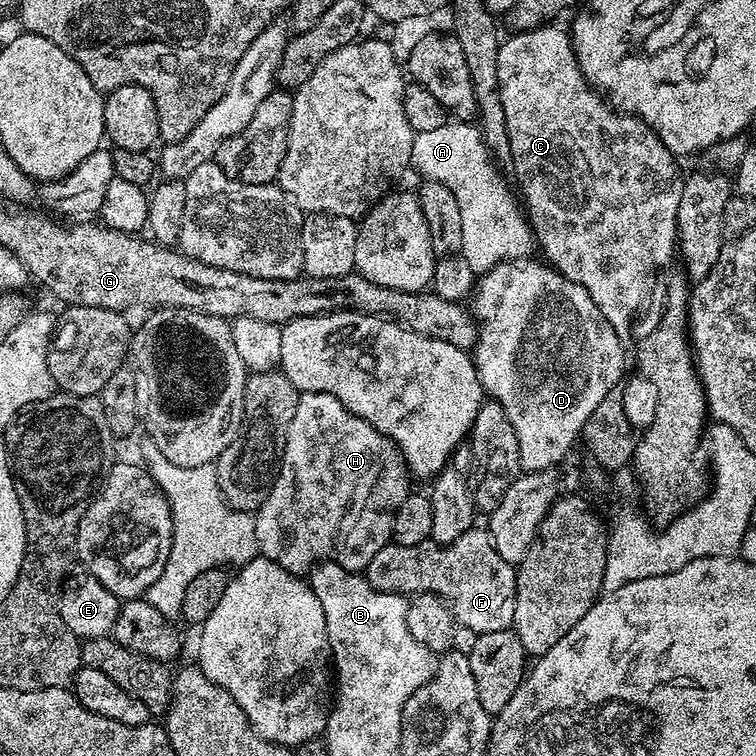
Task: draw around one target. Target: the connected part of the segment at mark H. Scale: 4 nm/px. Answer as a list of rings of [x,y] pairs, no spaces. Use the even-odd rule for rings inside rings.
[[[325,392],[303,393],[298,398],[298,410],[294,410],[294,418],[288,427],[284,452],[280,456],[280,467],[276,474],[274,486],[270,490],[266,502],[262,502],[260,509],[254,513],[256,546],[259,555],[276,562],[278,566],[282,566],[283,570],[290,571],[294,576],[299,577],[311,573],[312,569],[321,562],[337,564],[346,569],[347,572],[359,573],[361,570],[367,569],[370,558],[374,558],[374,554],[378,554],[378,550],[382,550],[382,546],[386,546],[392,539],[394,514],[398,510],[398,506],[402,506],[402,502],[406,502],[410,491],[408,480],[410,481],[408,467],[404,465],[402,454],[396,449],[396,443],[393,440],[378,434],[378,430],[374,430],[374,426],[370,426],[370,422],[350,414],[350,410],[346,410],[346,406],[342,406],[342,402],[338,398]]]

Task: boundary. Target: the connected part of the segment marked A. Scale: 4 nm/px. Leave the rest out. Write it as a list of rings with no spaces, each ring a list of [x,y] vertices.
[[[449,122],[438,130],[426,130],[412,137],[411,167],[425,172],[429,180],[444,183],[458,202],[462,218],[459,255],[470,262],[473,273],[483,274],[507,260],[523,260],[534,248],[531,227],[506,181],[500,177],[497,161],[472,122]]]

